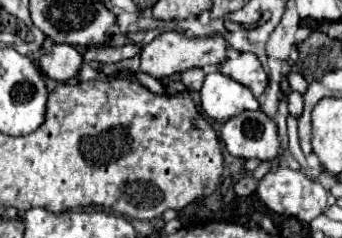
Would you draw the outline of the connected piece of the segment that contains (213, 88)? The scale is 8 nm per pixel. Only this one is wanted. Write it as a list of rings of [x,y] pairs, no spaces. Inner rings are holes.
[[[215,69],[207,73],[201,87],[201,109],[211,119],[223,123],[229,117],[239,115],[241,111],[257,111],[259,101],[245,85]]]

